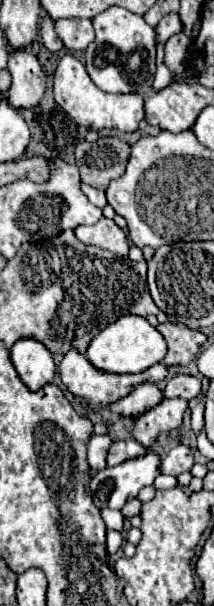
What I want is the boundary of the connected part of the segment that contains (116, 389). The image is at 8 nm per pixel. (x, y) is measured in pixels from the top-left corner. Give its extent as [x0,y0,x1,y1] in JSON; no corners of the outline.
[59,349,167,409]

